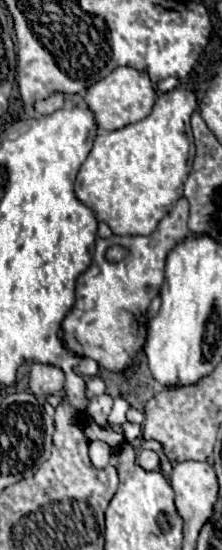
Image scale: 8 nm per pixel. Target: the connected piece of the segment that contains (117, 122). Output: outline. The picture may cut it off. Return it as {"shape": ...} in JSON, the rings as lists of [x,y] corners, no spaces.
{"shape":[[[121,66],[121,68],[115,68],[107,78],[95,82],[87,90],[85,102],[87,102],[89,110],[93,112],[97,126],[101,130],[119,130],[127,124],[143,120],[151,112],[151,108],[155,104],[155,90],[145,72],[139,72],[129,66]]]}

